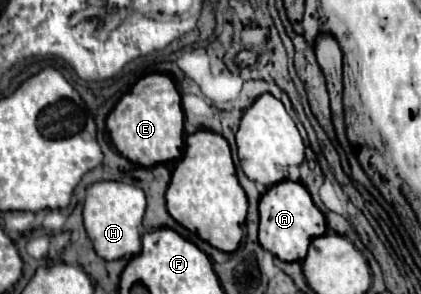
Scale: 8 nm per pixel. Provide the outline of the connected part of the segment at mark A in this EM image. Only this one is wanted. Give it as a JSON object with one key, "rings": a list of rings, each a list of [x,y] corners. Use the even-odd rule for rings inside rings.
{"rings":[[[279,181],[259,199],[259,243],[281,261],[303,261],[311,239],[325,233],[325,217],[315,207],[309,191],[295,181]]]}

